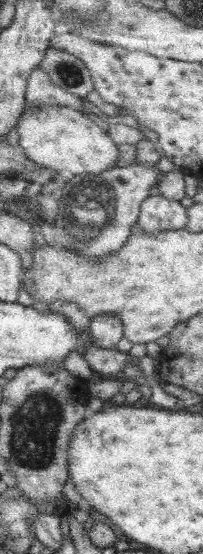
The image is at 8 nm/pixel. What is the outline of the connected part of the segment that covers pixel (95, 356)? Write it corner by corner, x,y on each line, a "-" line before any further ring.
87,344
83,358
88,361
91,370
100,374
116,374
122,370
125,362
129,362
130,358
134,363
138,360
128,353
123,353
117,347
105,349
94,344

